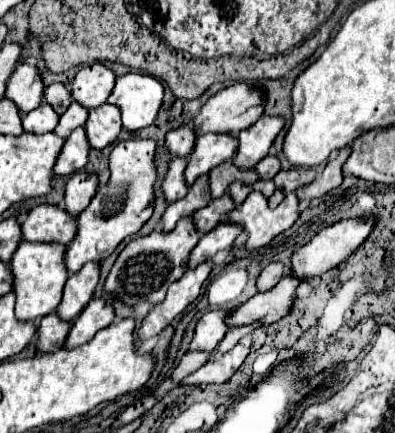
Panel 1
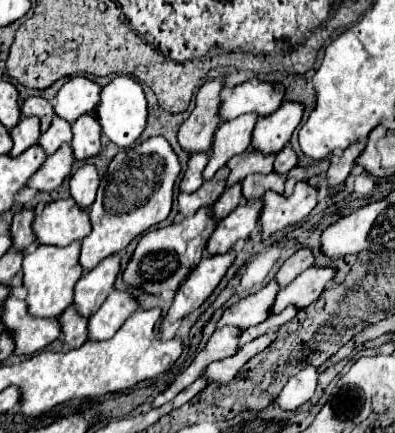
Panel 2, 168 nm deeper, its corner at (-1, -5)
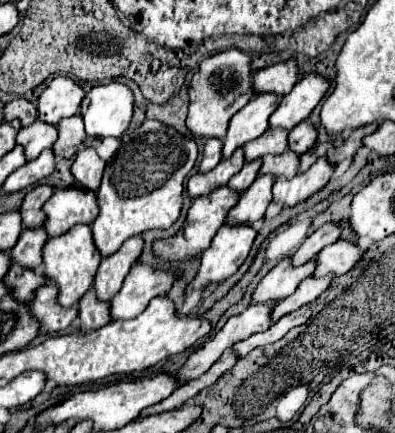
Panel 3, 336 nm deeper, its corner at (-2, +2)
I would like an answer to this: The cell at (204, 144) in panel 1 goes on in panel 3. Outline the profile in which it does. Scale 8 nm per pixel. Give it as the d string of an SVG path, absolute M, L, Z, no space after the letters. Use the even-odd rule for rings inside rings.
M261 93L255 95L241 111L237 111L229 123L229 131L223 141L223 159L231 157L235 149L243 147L245 143L261 137L269 129L269 117L277 109L277 105L277 93Z

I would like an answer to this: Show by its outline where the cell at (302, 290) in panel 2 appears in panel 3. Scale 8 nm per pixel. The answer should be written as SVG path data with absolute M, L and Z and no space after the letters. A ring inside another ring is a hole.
M339 239L331 245L327 245L319 255L317 255L317 269L315 275L323 277L323 275L333 275L339 277L343 273L349 273L357 261L361 261L361 257L365 255L365 251L347 239Z

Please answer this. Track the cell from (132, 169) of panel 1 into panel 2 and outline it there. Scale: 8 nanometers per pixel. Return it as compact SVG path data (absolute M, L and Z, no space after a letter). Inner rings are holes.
M162 136L148 138L138 146L120 150L110 162L104 178L100 180L98 196L90 206L92 232L82 240L80 264L84 272L92 270L100 260L124 250L136 236L144 234L150 226L162 222L170 214L172 188L180 174L180 162Z

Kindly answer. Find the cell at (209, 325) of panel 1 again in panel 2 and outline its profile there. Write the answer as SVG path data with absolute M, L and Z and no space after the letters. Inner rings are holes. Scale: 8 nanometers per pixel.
M272 280L262 290L242 298L238 304L224 310L216 328L222 328L222 326L230 324L230 326L236 326L238 330L244 330L248 326L256 326L256 324L264 322L268 318L270 304L274 302L274 296L276 296L278 290L280 290L278 284Z

